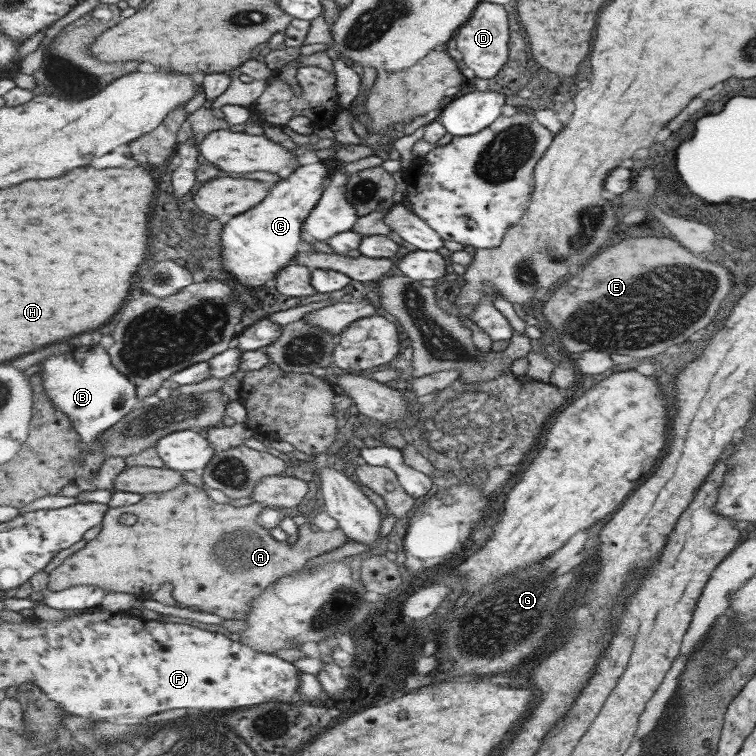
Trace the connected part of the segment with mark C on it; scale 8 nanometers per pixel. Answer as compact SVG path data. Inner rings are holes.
M320 159L316 163L299 167L288 177L281 177L280 181L272 184L269 194L260 202L259 206L251 208L244 214L225 219L220 234L224 270L232 274L239 284L247 286L251 292L262 290L269 280L276 280L277 273L291 265L296 254L301 251L305 241L304 222L312 215L312 211L324 195L325 180L330 176L332 176L330 161Z

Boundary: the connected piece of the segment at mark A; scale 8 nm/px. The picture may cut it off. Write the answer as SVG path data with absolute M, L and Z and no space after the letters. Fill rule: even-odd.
M190 483L180 484L167 492L147 493L137 504L110 507L96 539L89 541L83 549L66 558L50 573L48 588L51 592L61 592L74 586L95 585L103 587L108 593L137 595L140 601L150 598L163 584L169 582L172 584L172 596L181 606L198 607L199 611L216 614L223 620L246 620L255 598L261 597L281 577L296 574L308 560L350 541L340 527L337 531L314 532L306 525L299 528L296 540L283 543L273 536L269 528L259 524L264 507L255 502L241 507L220 504L207 495L206 489ZM123 514L134 514L136 524L123 526L117 521Z

